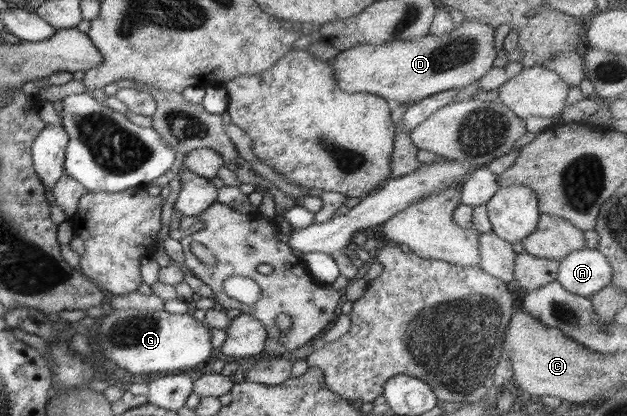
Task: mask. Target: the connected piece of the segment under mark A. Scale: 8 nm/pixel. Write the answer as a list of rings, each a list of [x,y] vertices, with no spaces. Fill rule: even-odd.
[[[585,248],[570,252],[559,262],[555,281],[572,294],[589,297],[608,285],[611,278],[605,256]]]

